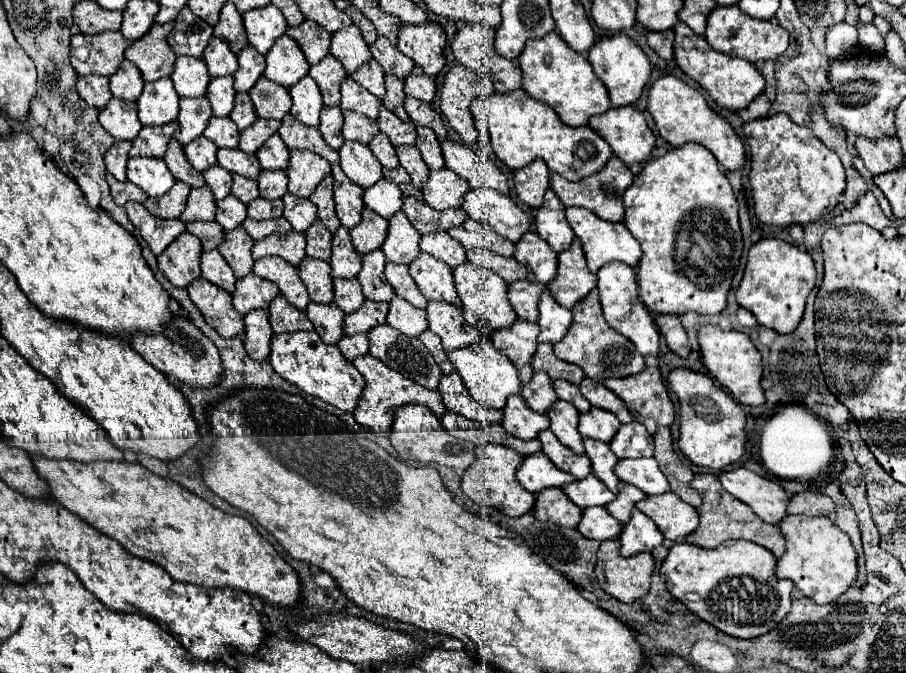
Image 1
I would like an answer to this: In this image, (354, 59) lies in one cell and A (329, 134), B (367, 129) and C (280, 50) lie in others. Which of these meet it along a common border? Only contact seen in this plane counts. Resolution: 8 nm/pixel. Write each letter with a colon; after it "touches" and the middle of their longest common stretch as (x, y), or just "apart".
A: apart
B: apart
C: apart

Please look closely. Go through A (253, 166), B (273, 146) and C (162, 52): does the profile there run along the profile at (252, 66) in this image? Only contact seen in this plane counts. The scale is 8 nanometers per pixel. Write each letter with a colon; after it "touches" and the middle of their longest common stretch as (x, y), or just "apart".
A: apart
B: apart
C: apart

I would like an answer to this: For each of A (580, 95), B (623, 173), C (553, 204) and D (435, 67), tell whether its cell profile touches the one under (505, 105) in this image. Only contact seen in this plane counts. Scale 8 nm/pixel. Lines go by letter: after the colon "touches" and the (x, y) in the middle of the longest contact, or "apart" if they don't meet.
A: touches (552, 109)
B: touches (582, 178)
C: apart
D: apart

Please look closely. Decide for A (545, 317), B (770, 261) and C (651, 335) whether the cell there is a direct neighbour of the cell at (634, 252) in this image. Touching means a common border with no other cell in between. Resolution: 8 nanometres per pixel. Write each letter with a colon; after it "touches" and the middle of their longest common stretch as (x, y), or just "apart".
A: apart
B: apart
C: touches (616, 261)

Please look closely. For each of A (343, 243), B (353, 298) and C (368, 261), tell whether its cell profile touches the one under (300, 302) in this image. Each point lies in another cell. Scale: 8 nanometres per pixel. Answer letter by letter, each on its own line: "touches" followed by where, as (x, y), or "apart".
A: apart
B: apart
C: apart

